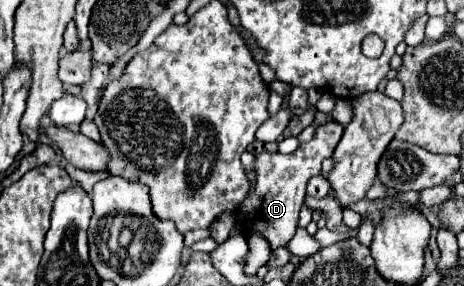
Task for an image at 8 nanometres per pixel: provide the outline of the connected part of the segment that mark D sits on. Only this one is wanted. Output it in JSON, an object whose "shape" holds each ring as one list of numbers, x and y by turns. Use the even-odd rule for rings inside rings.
{"shape":[[331,120,319,126,313,140,301,144,293,154,279,154,279,152,257,154,257,164,255,164,257,182,253,196,245,198,247,220,243,230,247,234,253,230,263,234,269,240,271,250,285,246,297,230,297,212,301,210,301,204,305,200,307,180,315,174,321,174,321,162,333,154,333,148,339,144,341,136,343,136,343,126]]}

